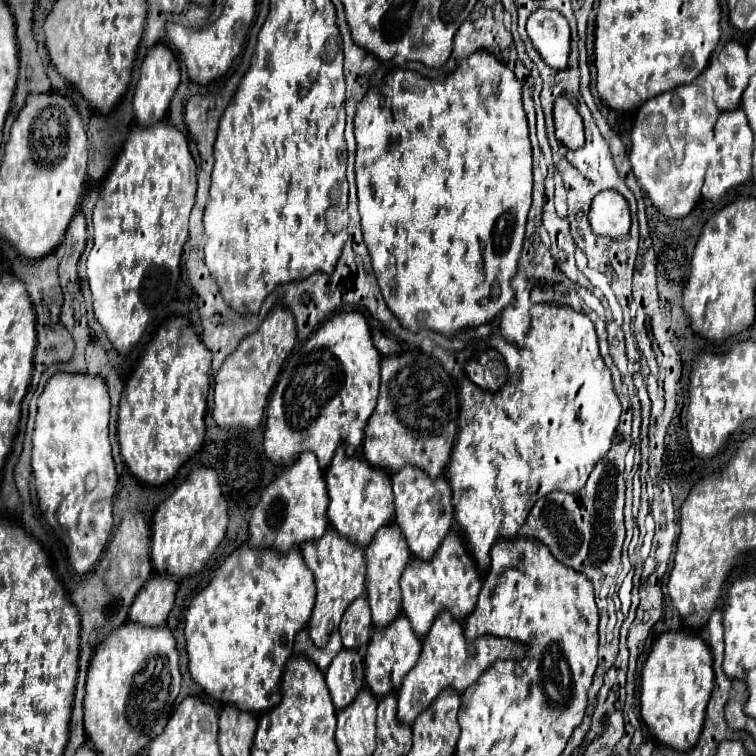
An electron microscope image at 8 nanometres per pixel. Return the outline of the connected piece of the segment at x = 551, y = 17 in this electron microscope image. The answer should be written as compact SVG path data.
M537 9L527 19L527 33L549 67L565 69L569 57L569 23L555 9Z

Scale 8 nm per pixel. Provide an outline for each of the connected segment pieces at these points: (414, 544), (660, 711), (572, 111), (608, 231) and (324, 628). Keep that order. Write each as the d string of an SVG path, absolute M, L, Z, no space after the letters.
M405 465L399 473L391 477L393 493L395 493L395 523L399 525L409 551L421 559L431 561L447 531L453 525L453 505L451 505L451 487L445 477L431 479L427 473Z
M687 631L661 635L653 645L641 675L641 717L647 729L651 731L651 735L655 737L655 741L671 749L677 749L679 753L693 749L703 729L705 709L707 709L711 691L713 691L713 657L705 641L699 635L687 633Z
M557 97L553 103L553 119L555 119L555 135L567 149L583 147L583 119L577 113L575 105L565 97Z
M613 189L595 195L589 211L591 229L595 235L625 237L629 233L629 203Z
M329 527L319 541L309 541L307 545L303 545L301 553L307 567L313 571L317 585L317 603L307 631L317 647L325 647L329 635L339 629L341 617L347 611L347 607L365 593L365 549L359 545L351 545L347 539L335 533L333 527Z

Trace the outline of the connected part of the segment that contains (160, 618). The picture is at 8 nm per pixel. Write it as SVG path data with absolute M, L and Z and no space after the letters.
M151 577L147 585L137 593L135 605L131 605L129 619L147 627L161 627L167 623L167 615L173 609L177 583L171 577Z

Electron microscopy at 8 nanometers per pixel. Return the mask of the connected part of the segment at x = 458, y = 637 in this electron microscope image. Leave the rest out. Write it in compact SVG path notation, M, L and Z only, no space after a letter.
M443 611L435 619L431 631L423 639L423 651L421 651L417 665L407 673L403 685L397 693L397 701L399 701L397 717L401 723L413 725L413 721L427 709L427 705L431 705L431 701L435 697L439 697L439 693L449 689L449 687L461 695L469 685L473 685L477 681L477 677L495 659L499 659L499 657L523 657L523 653L527 651L525 645L515 645L513 641L499 641L497 637L485 635L479 639L479 653L471 657L467 653L467 641L463 637L461 629L463 629L463 625L459 621L455 621L449 611Z

